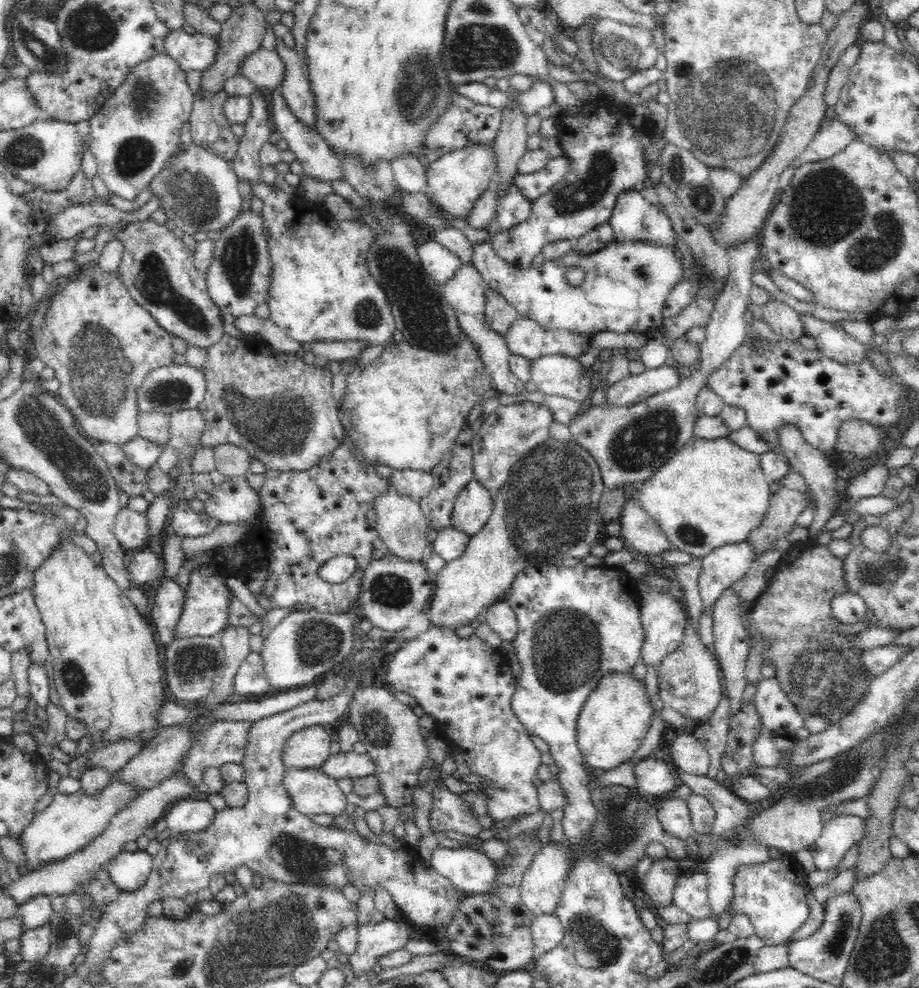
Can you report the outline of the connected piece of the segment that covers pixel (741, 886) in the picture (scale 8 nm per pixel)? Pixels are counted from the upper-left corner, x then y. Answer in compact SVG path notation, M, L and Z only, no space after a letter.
M783 853L780 858L769 857L766 862L742 864L732 876L732 900L726 911L717 918L719 930L727 930L736 914L744 914L752 922L757 935L766 947L788 941L805 924L810 910L807 904L806 873L794 853Z

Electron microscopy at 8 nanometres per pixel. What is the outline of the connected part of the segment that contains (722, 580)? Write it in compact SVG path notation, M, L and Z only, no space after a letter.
M742 541L732 544L725 544L714 548L709 554L706 554L702 559L702 568L698 578L699 593L701 594L703 602L703 610L699 620L699 637L700 642L717 660L717 652L714 646L713 633L713 607L718 596L722 594L724 588L731 586L736 580L740 580L746 576L746 572L752 568L755 562L755 554L753 554L752 545L748 541Z

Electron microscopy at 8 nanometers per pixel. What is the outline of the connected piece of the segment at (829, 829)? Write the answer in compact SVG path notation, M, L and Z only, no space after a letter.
M852 814L836 815L825 824L821 835L808 848L815 868L826 872L836 867L850 846L859 844L864 826L864 819Z

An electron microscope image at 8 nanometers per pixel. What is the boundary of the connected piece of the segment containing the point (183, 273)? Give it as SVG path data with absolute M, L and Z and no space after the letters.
M152 218L128 223L124 232L117 232L117 238L124 247L116 269L120 283L164 331L199 347L212 346L225 335L222 310L208 294L206 272L196 268L194 252L182 238Z

